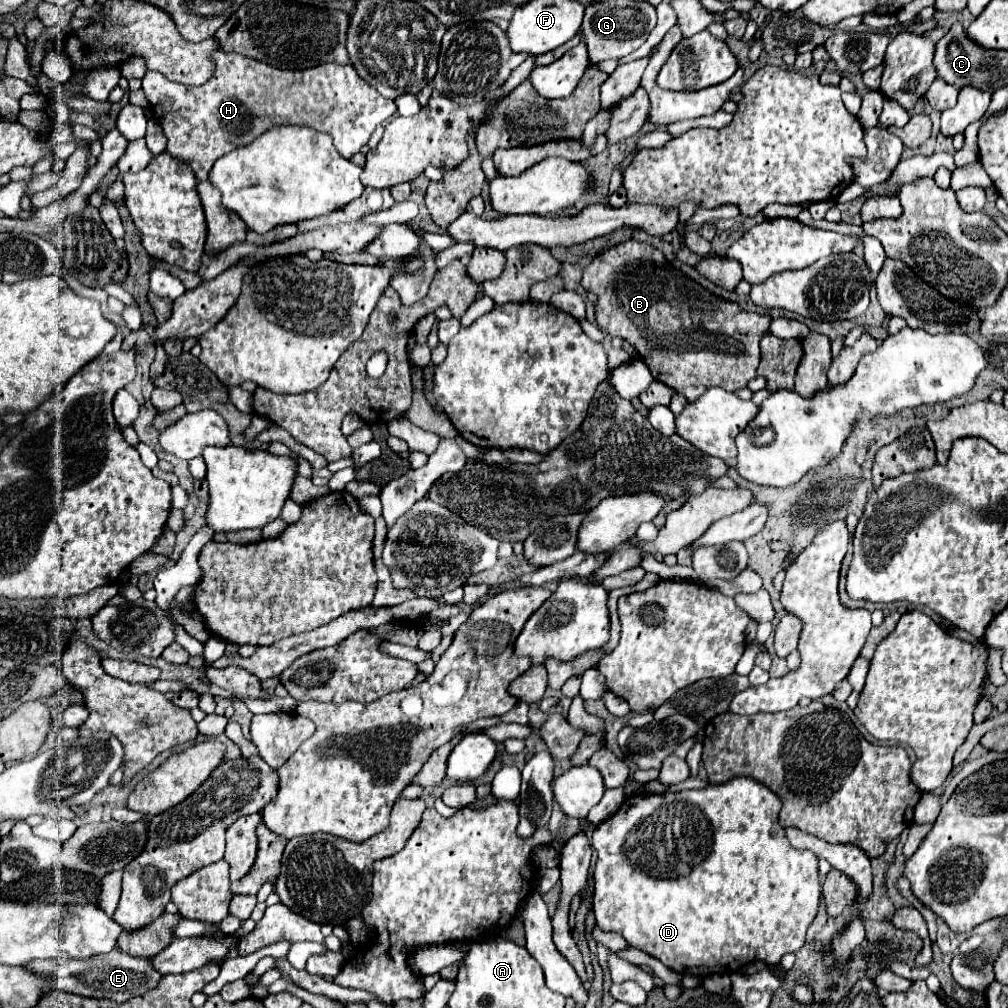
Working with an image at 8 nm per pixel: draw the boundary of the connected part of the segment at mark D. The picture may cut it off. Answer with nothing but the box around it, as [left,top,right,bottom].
[593,777,821,977]

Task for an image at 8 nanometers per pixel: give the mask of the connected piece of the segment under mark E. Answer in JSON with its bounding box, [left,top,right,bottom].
[27,949,163,1003]

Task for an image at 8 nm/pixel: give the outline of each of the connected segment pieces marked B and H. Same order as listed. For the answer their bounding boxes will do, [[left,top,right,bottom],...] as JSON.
[[583,239,771,401],[143,51,397,181]]

